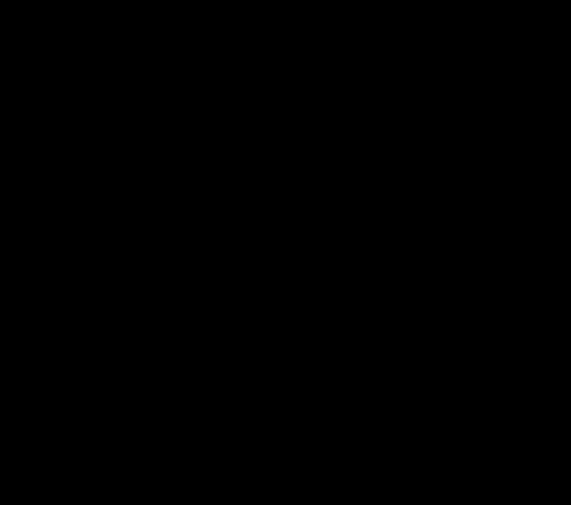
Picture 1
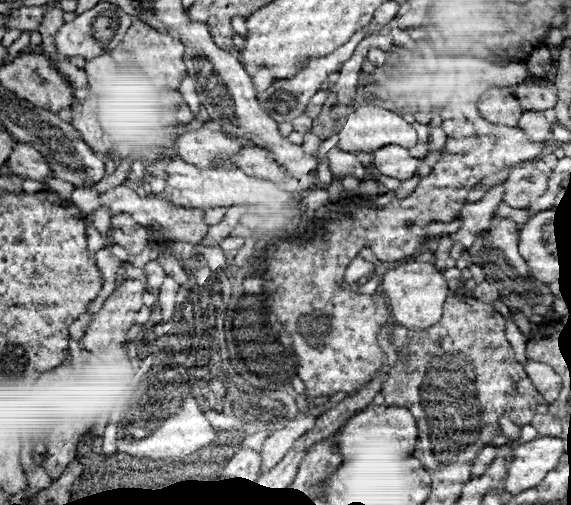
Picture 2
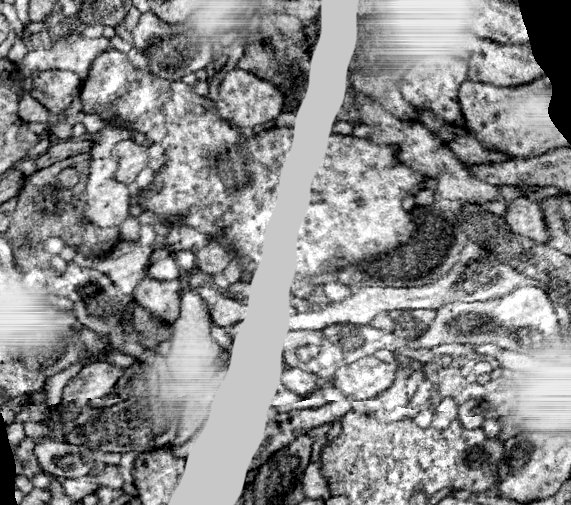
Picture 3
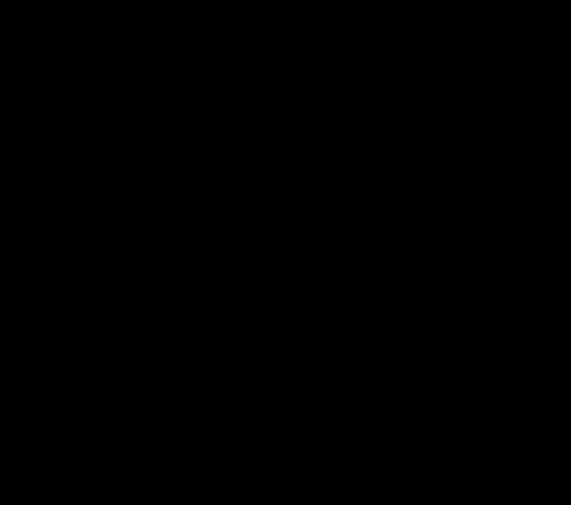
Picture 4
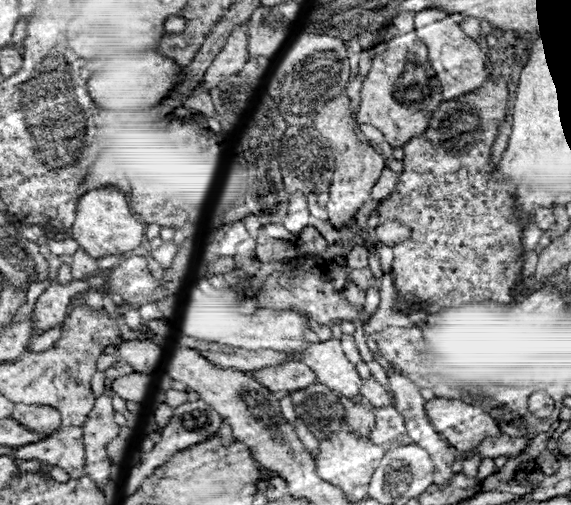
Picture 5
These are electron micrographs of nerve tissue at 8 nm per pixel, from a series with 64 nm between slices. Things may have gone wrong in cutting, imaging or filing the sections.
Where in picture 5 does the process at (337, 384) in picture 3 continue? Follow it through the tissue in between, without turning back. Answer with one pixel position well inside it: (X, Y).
(358, 167)

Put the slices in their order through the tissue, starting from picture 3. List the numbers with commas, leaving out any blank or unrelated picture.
3, 2, 5

